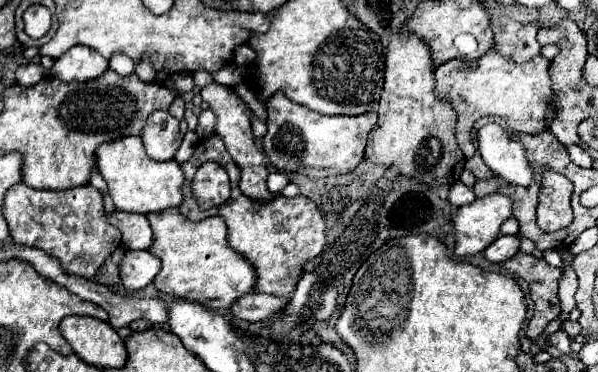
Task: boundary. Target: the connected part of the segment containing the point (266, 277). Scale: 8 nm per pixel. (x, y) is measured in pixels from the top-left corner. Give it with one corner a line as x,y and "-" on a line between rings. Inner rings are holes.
219,136
203,138
203,140
197,144
193,156
191,156
185,164
181,164
181,168
183,168
183,172
185,172
185,186
183,186
185,202
183,202
183,206
179,206
179,212
183,212
185,216
189,216
189,220
193,221
203,220
212,216
212,214
221,216
221,218
227,222
227,228
229,228
227,240
229,240
231,248
233,248
235,252
243,254
243,256
253,264
253,268
257,270
255,293
266,293
277,297
291,296
295,290
295,282
299,280
299,276
301,276
301,272
303,272
303,266
305,266
311,258
315,258
315,256
323,250
323,246
325,246
325,230
327,230
327,226
325,226
325,220
323,220
323,216
321,216
317,204
315,204
311,198
307,198
307,196
297,196
297,198
285,198
285,196
281,198
281,196
279,196
279,198
273,198
273,202
267,202
267,204
259,204
259,202
255,202
255,200
243,196
243,192
239,190
239,168
237,168
235,162
231,160
231,156
229,156
229,152
225,150
225,144
223,144
223,140
221,140
-
209,160
219,162
219,164
225,166
225,170
229,172
229,178
231,178
231,196
229,196
227,202
223,202
223,204
219,204
219,206
215,206
215,208
205,208
205,210
203,210
203,208
199,208
199,202
195,200
195,196
193,196
193,192
191,192
191,180
193,180
197,168
199,168
203,162
209,162

